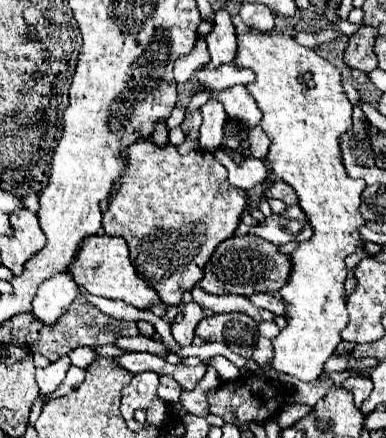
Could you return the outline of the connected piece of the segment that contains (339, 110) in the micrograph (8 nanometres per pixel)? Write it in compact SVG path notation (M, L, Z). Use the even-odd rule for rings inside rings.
M233 16L233 24L237 32L237 56L233 62L255 72L255 80L247 84L247 90L263 112L261 128L271 140L267 156L273 172L297 192L299 208L313 228L311 240L301 242L289 254L291 274L279 290L279 298L287 304L287 326L273 338L273 362L259 366L257 372L279 370L311 382L321 376L325 360L341 342L339 332L349 322L345 308L345 258L361 244L357 230L365 224L359 212L365 182L347 176L339 150L339 136L351 128L353 104L343 90L339 70L313 48L297 44L291 34L253 30L241 16ZM307 72L313 74L315 88L307 88L299 80Z

